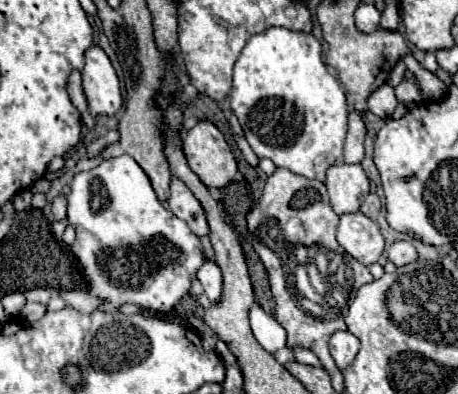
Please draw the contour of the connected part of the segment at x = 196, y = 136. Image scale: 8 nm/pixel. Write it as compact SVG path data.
M198 122L186 134L184 156L192 172L208 188L224 188L238 172L230 146L212 122Z

